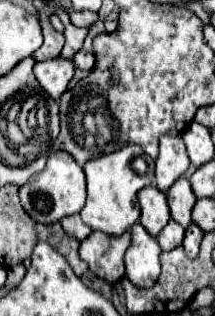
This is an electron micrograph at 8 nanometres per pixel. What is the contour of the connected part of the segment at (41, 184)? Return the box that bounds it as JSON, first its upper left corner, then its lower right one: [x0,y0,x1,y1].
[19,150,87,224]

